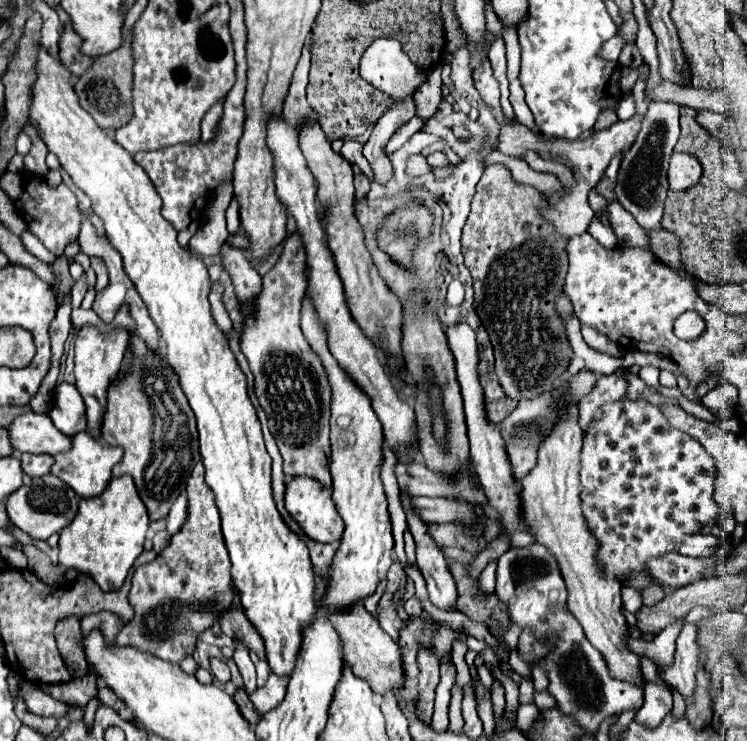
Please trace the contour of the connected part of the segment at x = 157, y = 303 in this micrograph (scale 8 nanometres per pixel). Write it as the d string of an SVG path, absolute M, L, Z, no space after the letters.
M38 46L38 58L36 58L34 72L36 72L36 82L32 84L32 94L30 94L32 100L30 100L28 120L30 120L30 124L36 126L40 138L44 140L44 144L48 146L48 150L58 156L60 166L70 174L70 178L74 180L74 184L76 184L80 190L84 190L86 196L92 200L92 212L102 218L104 228L106 228L106 238L110 240L112 248L120 252L122 262L124 262L124 272L126 272L128 278L134 282L136 292L140 294L140 298L144 300L144 304L146 304L146 308L148 308L150 318L154 320L154 324L156 324L158 330L160 330L162 344L166 346L166 358L168 358L170 366L174 368L174 372L178 374L180 386L182 386L182 390L184 390L184 394L186 394L186 398L188 398L188 404L190 404L190 408L194 410L194 416L196 416L196 422L198 422L200 454L202 454L202 462L204 462L204 468L206 468L206 484L208 484L210 490L214 492L214 500L216 500L216 506L218 506L218 512L220 512L220 518L222 518L222 534L224 534L224 538L226 538L226 548L228 548L228 552L230 552L230 560L234 562L234 566L232 566L232 578L234 578L234 584L236 584L236 588L238 588L238 592L240 592L240 600L242 600L244 614L246 614L246 618L258 628L258 632L262 634L262 638L264 638L264 642L266 642L266 654L268 654L268 664L270 664L272 672L274 672L274 674L292 674L294 664L296 664L296 654L298 654L298 650L300 650L302 628L304 628L306 624L310 624L310 620L312 620L312 616L314 616L314 612L316 612L316 602L314 602L314 590L316 590L316 586L314 586L314 570L312 570L312 562L310 562L306 544L304 544L294 532L288 530L288 526L284 524L284 520L280 518L280 514L278 514L278 510L276 510L276 504L274 504L274 498L272 498L272 486L270 486L270 464L272 464L272 460L270 460L270 456L268 456L268 452L266 452L266 448L264 448L262 430L260 430L260 420L258 420L256 410L254 410L254 406L252 406L252 402L250 402L250 398L248 398L248 392L246 392L246 376L242 374L242 370L240 370L240 366L238 366L238 362L236 362L236 358L234 358L234 354L232 354L232 350L230 350L230 346L228 346L228 338L216 328L216 324L214 324L214 320L212 320L212 312L210 312L210 304L208 304L210 280L208 280L206 266L204 266L204 262L202 262L200 258L196 258L194 254L190 254L190 250L186 250L186 248L182 248L182 246L178 244L174 226L170 226L170 222L164 220L162 214L160 214L162 200L160 200L160 196L156 194L156 190L154 190L150 178L146 176L146 172L134 162L132 154L128 154L116 140L108 138L106 132L104 132L102 128L98 128L96 120L94 120L88 112L82 110L82 106L78 104L78 96L76 96L76 92L74 92L74 88L72 88L72 74L60 64L58 58L50 56L44 46Z

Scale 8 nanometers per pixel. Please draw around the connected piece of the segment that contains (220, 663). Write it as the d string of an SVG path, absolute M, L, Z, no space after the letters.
M212 658L210 660L210 672L214 674L214 678L218 678L220 682L228 682L230 680L230 670L226 666L226 660L222 658Z

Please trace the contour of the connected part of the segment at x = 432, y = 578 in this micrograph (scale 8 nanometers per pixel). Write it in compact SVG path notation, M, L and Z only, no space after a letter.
M410 504L404 506L408 528L416 540L416 564L426 580L430 602L438 608L456 608L458 590L454 576L450 574L450 566L446 564L440 548L434 544L434 540L428 534L428 526L412 512Z

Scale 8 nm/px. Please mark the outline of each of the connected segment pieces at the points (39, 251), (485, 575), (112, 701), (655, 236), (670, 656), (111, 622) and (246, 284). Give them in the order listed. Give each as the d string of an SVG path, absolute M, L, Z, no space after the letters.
M26 230L26 232L22 234L22 244L24 244L24 248L28 248L28 252L32 252L34 256L38 256L38 258L44 260L46 264L54 264L54 262L60 258L60 256L48 252L46 246L44 246L30 230Z
M490 562L478 578L478 588L484 588L484 592L492 592L494 584L496 584L496 562Z
M100 686L100 688L98 688L96 698L100 700L100 704L102 704L102 706L110 706L110 708L114 708L116 712L122 712L122 710L124 710L122 700L120 700L114 692L110 692L108 688L104 688L104 686Z
M658 230L658 232L652 232L652 234L650 234L650 242L652 242L654 254L656 254L660 260L664 260L664 262L668 262L668 264L680 268L678 236L674 236L674 234L666 232L666 230Z
M682 620L678 624L672 624L670 628L664 628L662 634L656 636L656 640L646 642L646 640L634 640L630 638L630 648L636 654L648 656L656 666L668 668L674 662L674 652L676 652L676 638L680 634Z
M98 612L98 614L90 614L90 616L86 616L86 620L82 620L82 634L84 636L94 632L94 628L98 632L102 632L104 640L110 644L116 638L116 632L120 632L122 622L110 612Z
M226 244L222 248L220 256L222 256L222 268L228 272L238 300L246 302L246 300L252 300L254 296L258 296L258 292L262 290L262 286L260 286L262 278L248 262L246 250Z

